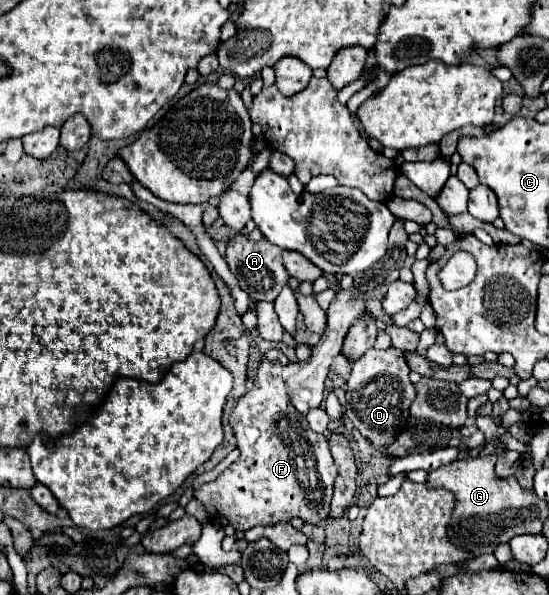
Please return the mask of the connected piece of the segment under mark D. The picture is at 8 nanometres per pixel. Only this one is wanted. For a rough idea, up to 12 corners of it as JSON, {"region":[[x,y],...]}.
{"region":[[405,355],[353,363],[345,415],[379,451],[409,417]]}

